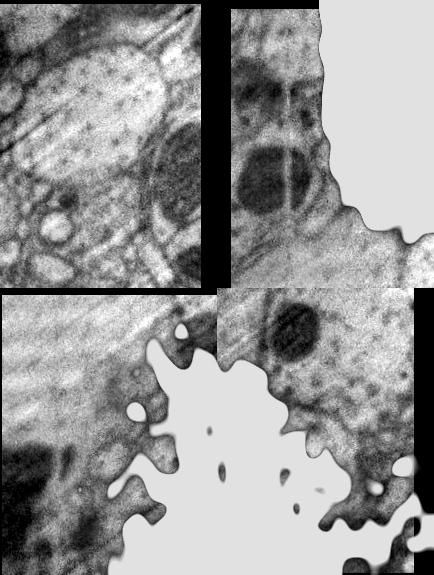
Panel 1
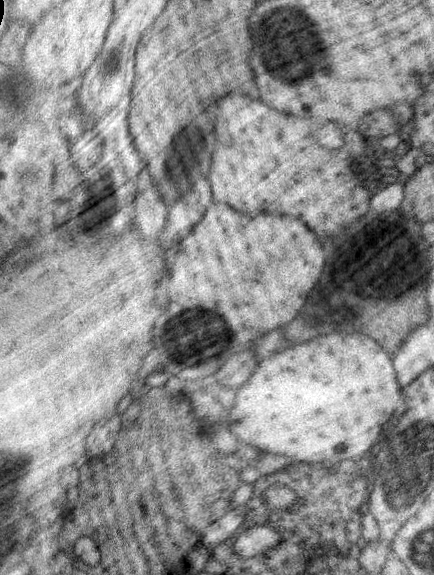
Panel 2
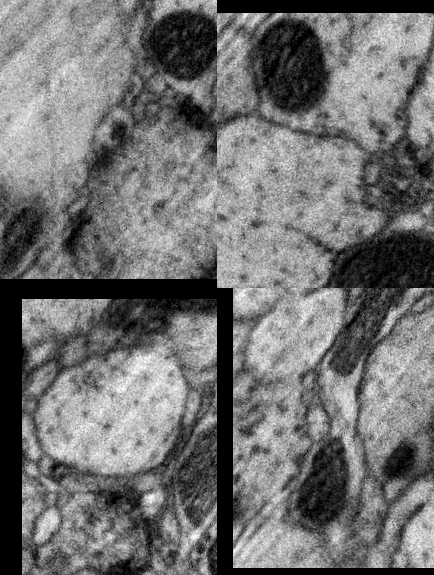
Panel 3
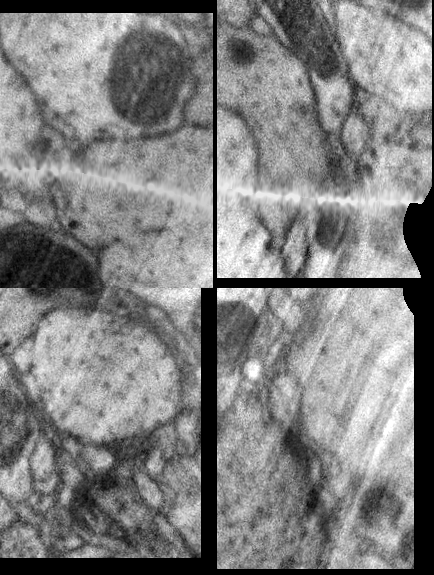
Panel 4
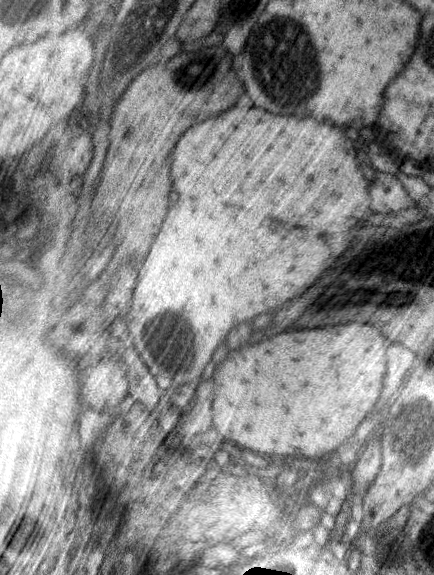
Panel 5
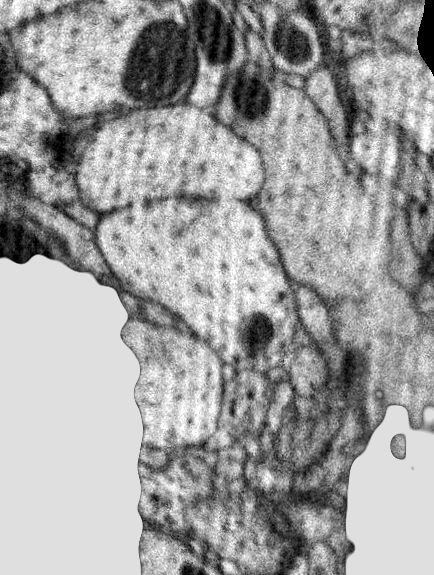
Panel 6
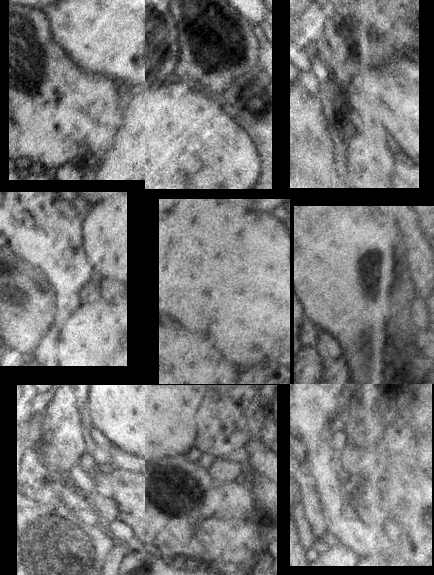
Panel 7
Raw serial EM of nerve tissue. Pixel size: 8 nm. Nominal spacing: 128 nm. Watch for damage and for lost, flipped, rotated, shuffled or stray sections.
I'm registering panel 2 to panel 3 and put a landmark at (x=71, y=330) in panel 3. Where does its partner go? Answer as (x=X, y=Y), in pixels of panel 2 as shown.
(x=272, y=315)

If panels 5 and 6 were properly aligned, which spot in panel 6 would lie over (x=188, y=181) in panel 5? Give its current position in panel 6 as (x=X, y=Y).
(x=233, y=189)

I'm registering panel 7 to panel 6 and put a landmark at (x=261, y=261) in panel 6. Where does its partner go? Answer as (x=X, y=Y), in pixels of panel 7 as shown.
(x=281, y=268)

